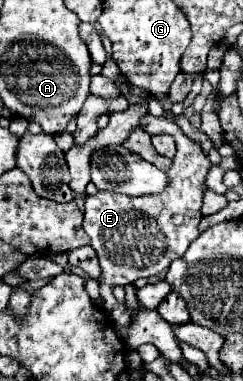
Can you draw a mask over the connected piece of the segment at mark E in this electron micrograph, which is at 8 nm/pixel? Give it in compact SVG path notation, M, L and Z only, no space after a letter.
M145 114L139 122L151 136L167 133L175 138L177 152L173 159L173 166L169 168L169 182L167 188L159 194L147 196L125 196L117 192L99 190L93 196L85 196L85 220L83 228L91 238L91 246L97 252L101 262L103 276L101 296L105 300L103 308L107 310L109 318L119 326L129 326L129 310L113 300L111 288L115 284L133 284L137 278L149 278L161 274L169 264L181 258L187 246L199 236L199 222L201 222L201 204L205 192L205 176L211 168L209 158L201 152L201 148L183 134L180 127L169 118L157 118Z

